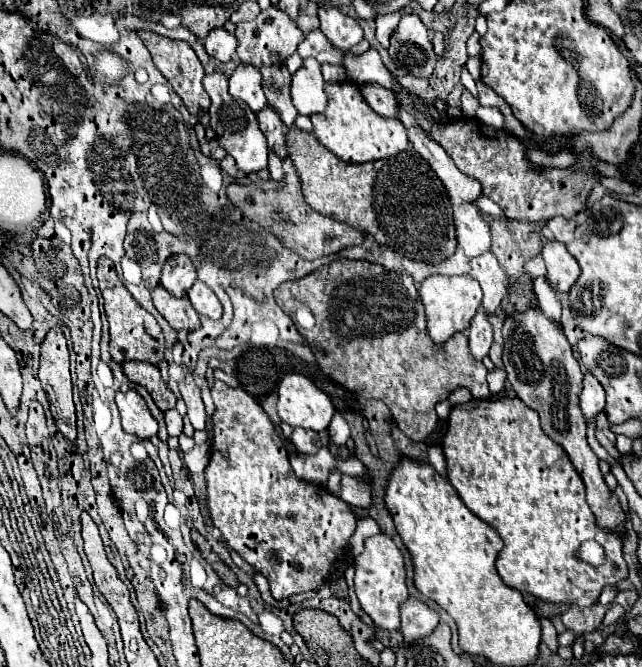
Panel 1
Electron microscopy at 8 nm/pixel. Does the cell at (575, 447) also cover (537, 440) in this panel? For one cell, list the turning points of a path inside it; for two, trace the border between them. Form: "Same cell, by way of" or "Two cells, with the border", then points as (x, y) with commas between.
Two cells, with the border (538, 413), (543, 432), (549, 438), (552, 438), (553, 442), (562, 446), (562, 449), (568, 454), (579, 475)

